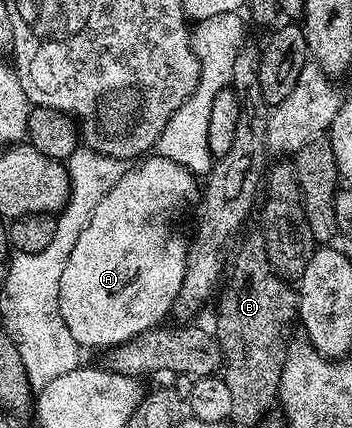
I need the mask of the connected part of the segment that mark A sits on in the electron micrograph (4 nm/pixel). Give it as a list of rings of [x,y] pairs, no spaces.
[[[157,154],[147,155],[138,163],[130,166],[135,168],[127,167],[112,190],[100,198],[88,226],[84,226],[84,234],[68,254],[64,274],[60,274],[60,318],[64,318],[68,334],[83,349],[111,350],[141,332],[159,327],[165,321],[162,319],[171,315],[176,294],[180,294],[180,282],[184,282],[188,240],[178,233],[178,215],[193,196],[195,199],[199,195],[199,181],[194,181],[195,173]]]

